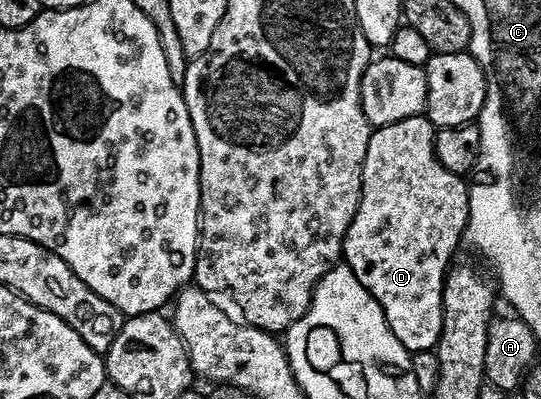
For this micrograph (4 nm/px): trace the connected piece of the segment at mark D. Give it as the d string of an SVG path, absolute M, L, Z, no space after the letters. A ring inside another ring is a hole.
M424 113L415 117L403 117L403 121L383 125L370 134L367 153L363 161L363 173L361 174L361 200L341 246L344 263L352 269L355 277L359 277L359 285L363 285L363 289L367 289L367 293L371 293L371 297L375 297L375 301L383 309L385 320L391 329L391 333L395 333L395 337L399 337L399 341L411 353L414 351L431 351L436 348L441 336L441 322L443 321L443 309L441 306L443 305L445 276L451 266L449 258L452 257L453 250L457 247L457 242L459 244L462 242L465 225L469 221L469 188L466 180L462 176L443 169L443 165L439 165L439 157L435 157L435 149L433 148L434 134L433 122Z

